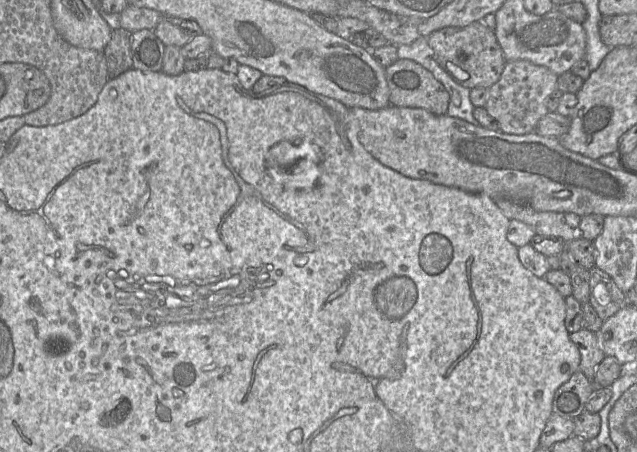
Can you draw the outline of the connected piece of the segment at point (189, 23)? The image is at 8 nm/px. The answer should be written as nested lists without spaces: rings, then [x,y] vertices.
[[[163,17],[154,28],[155,35],[165,46],[184,46],[197,35],[202,34],[202,29],[196,21],[178,17]]]

